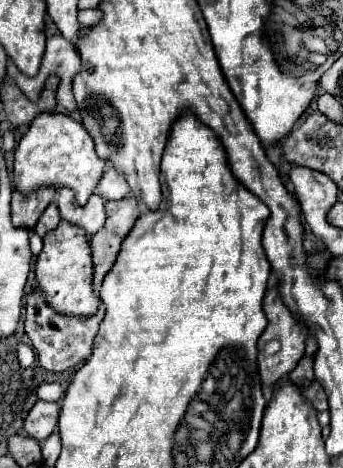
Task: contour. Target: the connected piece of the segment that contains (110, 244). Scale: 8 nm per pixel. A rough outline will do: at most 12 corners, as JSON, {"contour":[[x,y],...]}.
{"contour":[[135,197],[107,201],[107,221],[91,243],[93,291],[111,271],[139,219]]}

